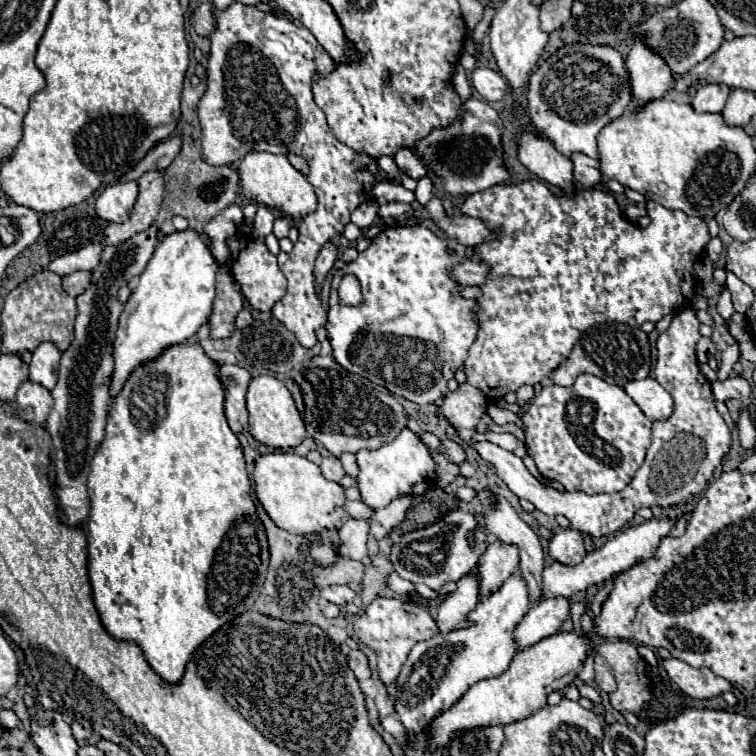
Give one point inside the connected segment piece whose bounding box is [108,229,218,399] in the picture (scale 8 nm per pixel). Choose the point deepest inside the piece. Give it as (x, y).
(173, 299)

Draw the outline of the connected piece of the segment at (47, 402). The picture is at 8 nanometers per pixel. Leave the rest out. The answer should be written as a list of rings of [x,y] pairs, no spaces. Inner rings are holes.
[[[24,381],[18,387],[12,407],[14,407],[14,415],[24,419],[26,423],[44,425],[46,417],[52,409],[52,395],[42,385],[32,383],[32,381]]]

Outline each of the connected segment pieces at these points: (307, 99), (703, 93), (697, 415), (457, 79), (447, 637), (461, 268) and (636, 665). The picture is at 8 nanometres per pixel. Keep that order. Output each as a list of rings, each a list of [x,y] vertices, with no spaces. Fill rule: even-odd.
[[[232,3],[228,9],[220,11],[216,17],[216,29],[210,35],[212,49],[208,55],[208,79],[206,79],[206,93],[198,103],[198,119],[202,129],[202,157],[208,161],[208,165],[238,165],[244,155],[254,151],[266,151],[266,153],[296,153],[306,159],[310,173],[308,183],[314,187],[314,193],[318,197],[318,207],[314,213],[308,213],[300,221],[300,239],[294,243],[294,249],[290,253],[278,255],[278,265],[288,277],[288,291],[286,295],[274,305],[272,315],[284,323],[296,339],[304,347],[314,347],[316,335],[314,331],[318,327],[326,325],[326,311],[322,309],[320,297],[314,293],[314,261],[320,253],[320,249],[332,241],[334,237],[342,235],[344,225],[350,221],[350,215],[356,207],[360,207],[366,201],[372,201],[372,189],[378,181],[388,181],[386,171],[378,169],[372,173],[368,169],[370,163],[374,163],[374,157],[368,157],[366,153],[356,153],[348,145],[340,143],[322,113],[322,109],[312,99],[312,81],[314,75],[326,77],[336,69],[334,61],[320,49],[320,43],[316,37],[304,29],[296,27],[290,19],[276,17],[272,13],[262,13],[258,7],[246,7],[240,3]]]
[[[700,85],[690,105],[700,113],[722,113],[730,89],[726,85]]]
[[[684,309],[672,319],[670,327],[658,337],[658,345],[656,345],[658,361],[654,367],[654,377],[672,395],[674,413],[670,419],[656,421],[652,425],[654,445],[648,447],[644,465],[638,469],[632,483],[626,485],[626,489],[622,489],[620,493],[610,493],[610,495],[608,493],[586,495],[580,491],[558,493],[552,487],[540,483],[536,477],[532,477],[520,457],[512,455],[510,451],[500,449],[498,445],[490,441],[474,441],[474,433],[478,431],[476,425],[480,417],[486,413],[486,399],[480,395],[480,391],[476,391],[468,383],[460,383],[456,391],[444,393],[436,409],[436,415],[440,419],[446,419],[456,429],[462,443],[470,445],[486,463],[496,467],[498,477],[508,485],[508,489],[514,495],[528,499],[530,503],[534,503],[538,511],[546,515],[552,515],[552,517],[564,515],[570,521],[572,529],[590,533],[592,537],[612,535],[620,531],[622,527],[626,527],[632,521],[636,509],[640,507],[652,507],[652,505],[670,507],[670,505],[690,503],[700,491],[706,489],[708,481],[712,479],[714,469],[720,465],[722,457],[730,449],[732,433],[716,411],[710,383],[700,373],[698,359],[694,355],[696,343],[700,339],[698,327],[700,323],[696,321],[694,311]]]
[[[460,63],[455,65],[452,82],[461,101],[466,101],[466,99],[470,98],[472,93],[471,85],[466,70],[460,65]]]
[[[514,573],[496,593],[476,605],[476,609],[468,615],[472,625],[454,629],[452,633],[438,633],[428,641],[416,643],[396,679],[396,711],[402,725],[422,739],[424,727],[438,713],[452,707],[470,685],[504,673],[516,655],[512,631],[528,609],[530,601],[526,581]]]
[[[466,259],[464,263],[456,265],[456,269],[450,271],[450,277],[456,277],[460,285],[482,285],[486,281],[486,273],[488,273],[488,267],[484,263]]]
[[[604,641],[598,647],[598,653],[610,663],[618,689],[612,693],[612,707],[620,713],[628,711],[634,715],[640,715],[640,709],[644,707],[644,703],[648,703],[648,697],[652,697],[650,693],[650,677],[646,673],[646,661],[638,655],[636,647],[630,641]]]

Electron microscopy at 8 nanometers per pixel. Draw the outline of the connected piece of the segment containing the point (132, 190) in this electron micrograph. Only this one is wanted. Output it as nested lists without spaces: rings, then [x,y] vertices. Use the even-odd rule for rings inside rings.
[[[134,181],[110,185],[96,199],[96,215],[110,223],[124,223],[130,217],[136,197],[138,185]]]

